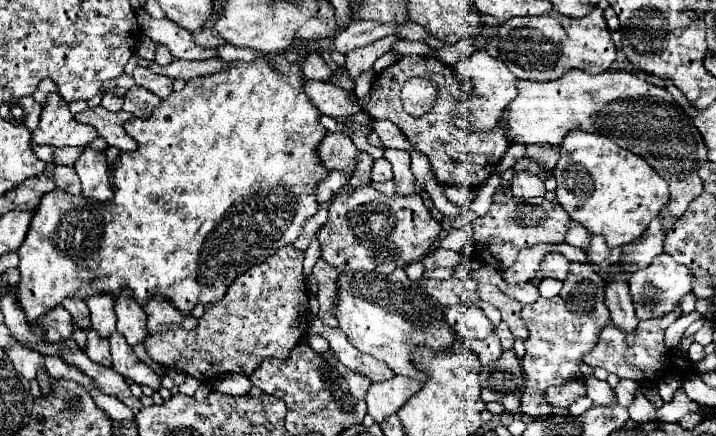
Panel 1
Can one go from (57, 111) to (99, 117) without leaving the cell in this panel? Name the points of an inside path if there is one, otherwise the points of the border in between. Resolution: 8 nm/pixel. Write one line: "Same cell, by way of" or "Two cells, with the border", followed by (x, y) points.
Two cells, with the border (74, 116), (77, 122), (93, 125), (97, 129), (99, 136)

